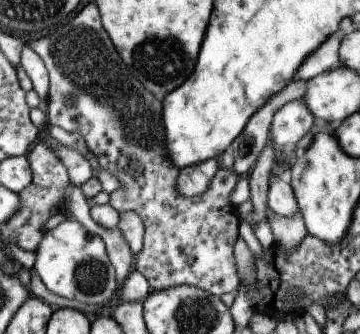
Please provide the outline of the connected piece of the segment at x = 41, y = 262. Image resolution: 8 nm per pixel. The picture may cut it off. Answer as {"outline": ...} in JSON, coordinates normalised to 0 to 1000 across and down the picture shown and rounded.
{"outline":[[[192,647],[183,662],[119,704],[97,775],[92,808],[125,859],[192,901],[269,916],[303,901],[328,871],[325,817],[297,763],[286,713],[203,650]]]}

